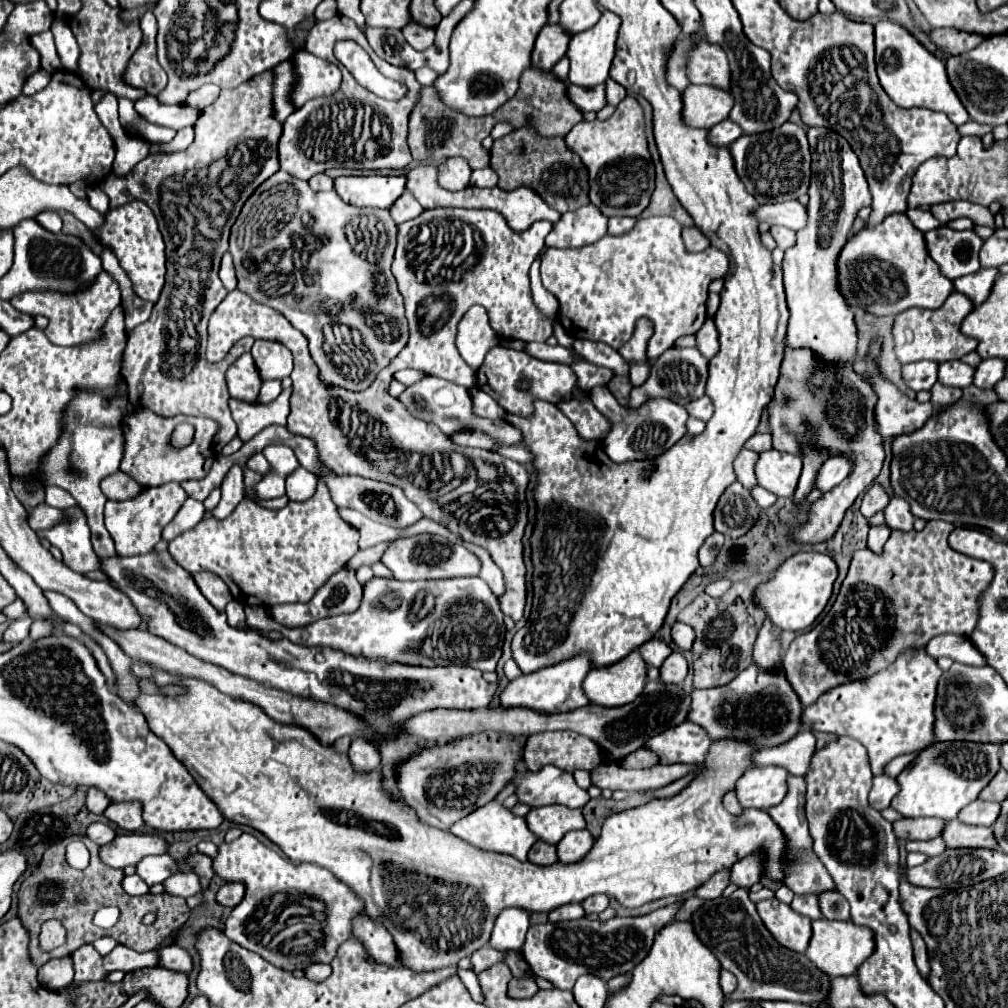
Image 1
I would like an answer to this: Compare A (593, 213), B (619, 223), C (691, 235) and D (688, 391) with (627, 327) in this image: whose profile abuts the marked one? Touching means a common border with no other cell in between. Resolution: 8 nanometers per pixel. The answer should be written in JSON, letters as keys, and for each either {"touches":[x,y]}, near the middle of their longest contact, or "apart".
{"A":{"touches":[578,247]},"B":{"touches":[624,233]},"C":{"touches":[685,246]},"D":{"touches":[663,352]}}

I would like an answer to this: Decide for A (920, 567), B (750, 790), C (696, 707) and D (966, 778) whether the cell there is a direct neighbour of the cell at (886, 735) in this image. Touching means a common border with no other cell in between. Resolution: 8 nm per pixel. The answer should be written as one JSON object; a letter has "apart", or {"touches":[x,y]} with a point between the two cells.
{"A":{"touches":[864,679]},"B":"apart","C":{"touches":[802,718]},"D":{"touches":[925,746]}}

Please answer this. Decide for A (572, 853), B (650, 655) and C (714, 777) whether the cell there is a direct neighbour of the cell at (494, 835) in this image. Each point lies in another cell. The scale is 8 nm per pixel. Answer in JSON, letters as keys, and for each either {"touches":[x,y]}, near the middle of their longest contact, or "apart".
{"A":"apart","B":"apart","C":{"touches":[484,849]}}

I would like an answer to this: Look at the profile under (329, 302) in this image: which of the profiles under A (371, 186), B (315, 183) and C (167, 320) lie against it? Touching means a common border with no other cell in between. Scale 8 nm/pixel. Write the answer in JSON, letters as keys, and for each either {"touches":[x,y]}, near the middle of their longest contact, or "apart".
{"A":{"touches":[343,200]},"B":{"touches":[317,191]},"C":{"touches":[242,207]}}

